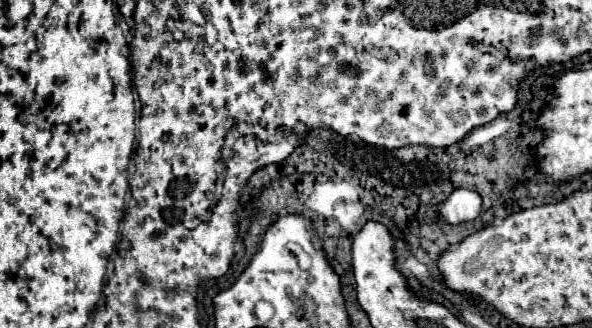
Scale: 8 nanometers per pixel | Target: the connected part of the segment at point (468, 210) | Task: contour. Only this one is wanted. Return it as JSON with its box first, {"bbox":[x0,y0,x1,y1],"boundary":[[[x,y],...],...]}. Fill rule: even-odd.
{"bbox":[435,188,482,224],"boundary":[[[457,188],[453,194],[435,206],[437,224],[461,224],[475,220],[482,212],[482,197],[473,190]]]}

